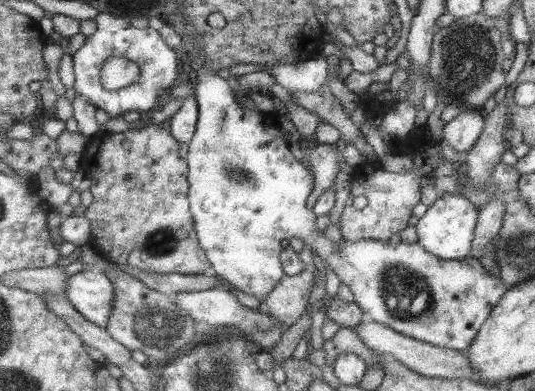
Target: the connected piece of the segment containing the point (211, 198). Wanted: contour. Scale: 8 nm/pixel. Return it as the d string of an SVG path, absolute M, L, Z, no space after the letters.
M197 42L194 47L201 47L201 56L195 58L203 59L203 62L194 66L197 70L195 89L197 102L200 104L200 116L186 157L190 171L190 206L196 220L196 232L201 247L206 251L217 275L239 291L255 296L263 303L286 276L284 263L280 258L283 250L281 241L296 237L303 244L309 245L312 255L326 261L342 284L351 288L355 295L354 302L361 306L367 319L387 325L412 339L432 343L436 347L447 347L462 353L468 351L477 332L488 320L492 307L504 296L504 283L496 276L489 275L483 264L471 255L463 259L443 259L430 252L419 241L400 241L393 244L378 239L356 242L343 239L337 245L317 228L318 215L314 208L307 207L307 197L313 191L315 176L311 176L305 165L293 157L285 141L287 137L276 128L277 116L241 107L225 73L212 72L208 68L205 59L209 57L205 55L204 45Z

